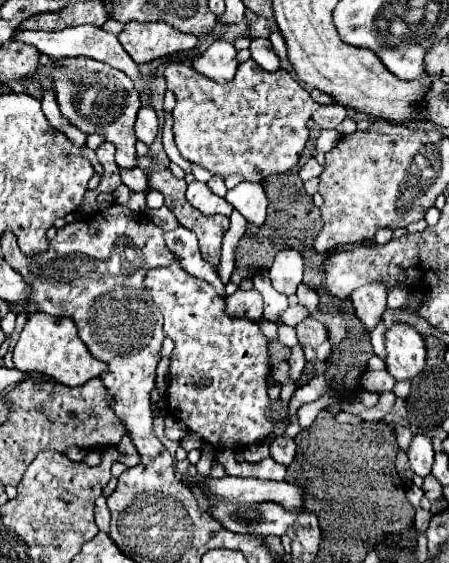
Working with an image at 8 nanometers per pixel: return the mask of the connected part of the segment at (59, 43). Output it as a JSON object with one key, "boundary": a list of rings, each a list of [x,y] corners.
{"boundary":[[[78,25],[78,27],[62,29],[62,31],[20,31],[16,41],[30,43],[40,53],[44,53],[48,57],[54,57],[54,59],[60,59],[60,57],[92,57],[96,61],[104,61],[104,63],[112,65],[114,69],[124,71],[134,81],[142,81],[144,79],[140,67],[124,51],[124,47],[120,45],[118,37],[112,35],[112,33],[106,33],[102,27],[96,27],[96,25]]]}

